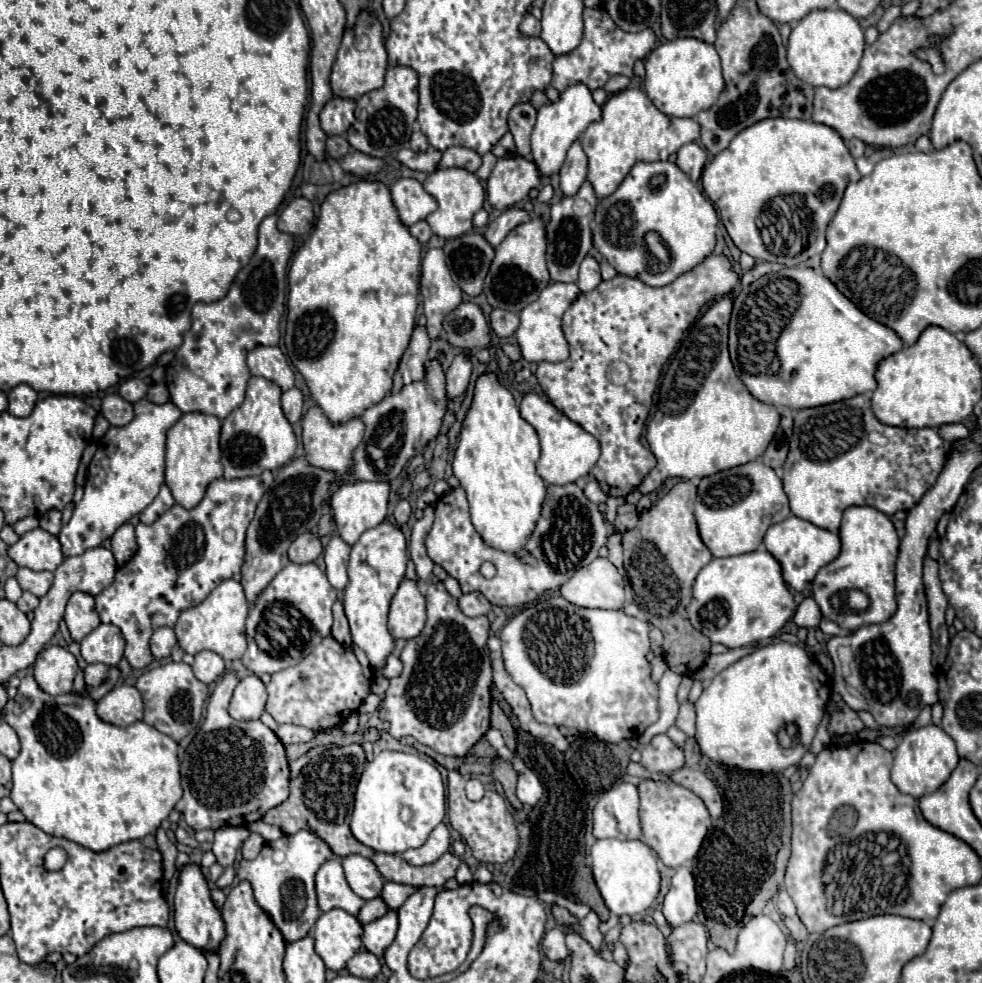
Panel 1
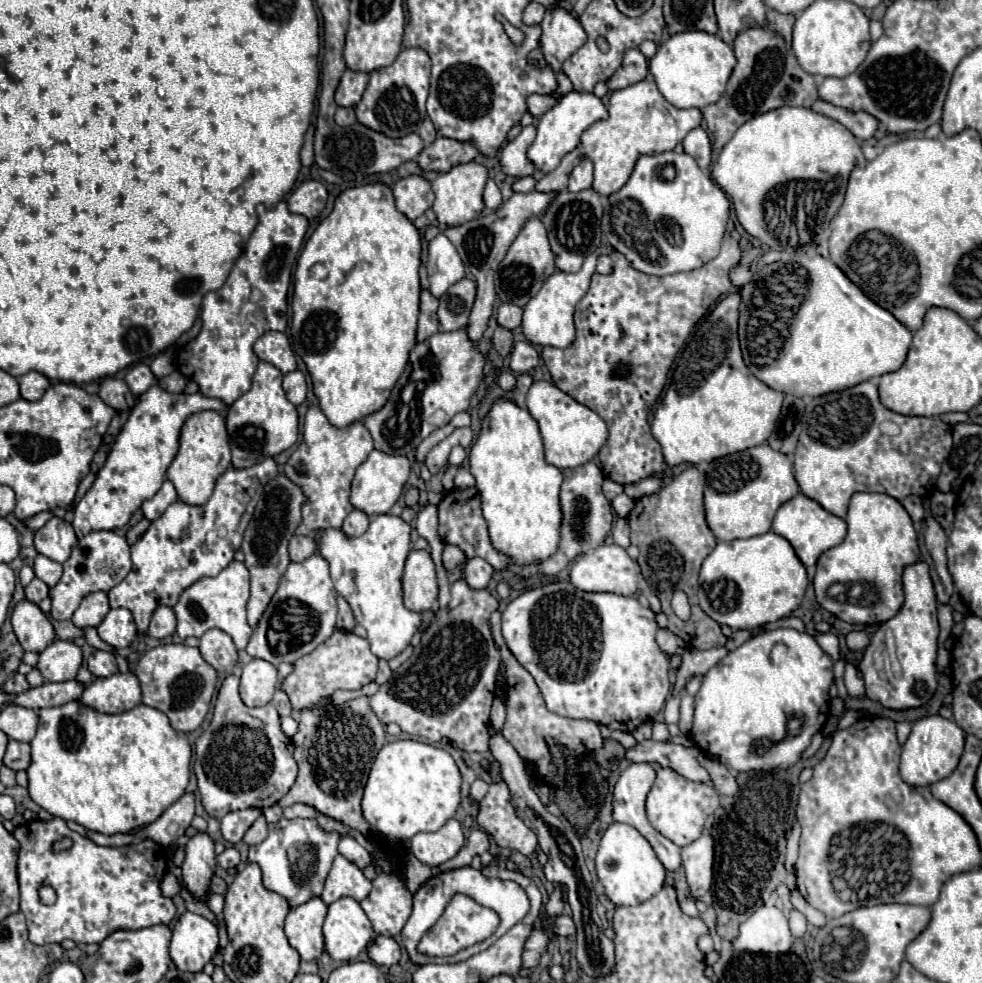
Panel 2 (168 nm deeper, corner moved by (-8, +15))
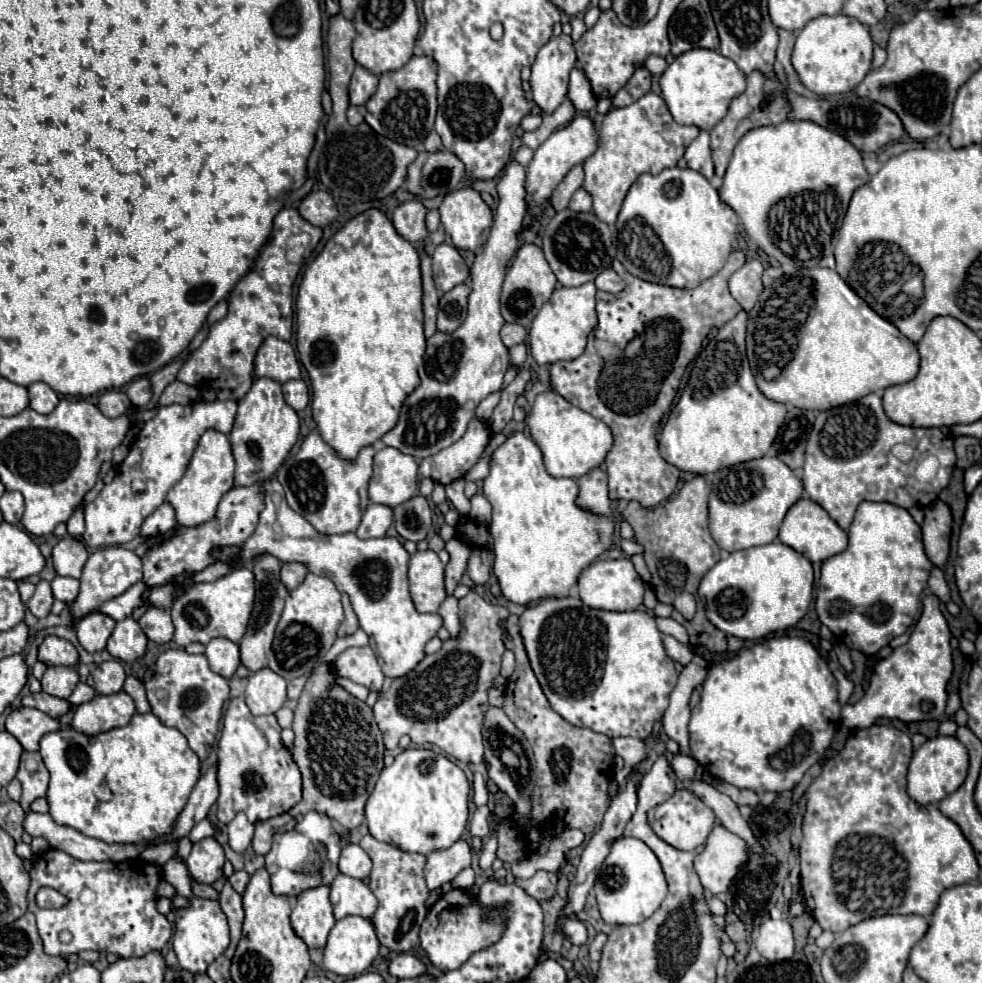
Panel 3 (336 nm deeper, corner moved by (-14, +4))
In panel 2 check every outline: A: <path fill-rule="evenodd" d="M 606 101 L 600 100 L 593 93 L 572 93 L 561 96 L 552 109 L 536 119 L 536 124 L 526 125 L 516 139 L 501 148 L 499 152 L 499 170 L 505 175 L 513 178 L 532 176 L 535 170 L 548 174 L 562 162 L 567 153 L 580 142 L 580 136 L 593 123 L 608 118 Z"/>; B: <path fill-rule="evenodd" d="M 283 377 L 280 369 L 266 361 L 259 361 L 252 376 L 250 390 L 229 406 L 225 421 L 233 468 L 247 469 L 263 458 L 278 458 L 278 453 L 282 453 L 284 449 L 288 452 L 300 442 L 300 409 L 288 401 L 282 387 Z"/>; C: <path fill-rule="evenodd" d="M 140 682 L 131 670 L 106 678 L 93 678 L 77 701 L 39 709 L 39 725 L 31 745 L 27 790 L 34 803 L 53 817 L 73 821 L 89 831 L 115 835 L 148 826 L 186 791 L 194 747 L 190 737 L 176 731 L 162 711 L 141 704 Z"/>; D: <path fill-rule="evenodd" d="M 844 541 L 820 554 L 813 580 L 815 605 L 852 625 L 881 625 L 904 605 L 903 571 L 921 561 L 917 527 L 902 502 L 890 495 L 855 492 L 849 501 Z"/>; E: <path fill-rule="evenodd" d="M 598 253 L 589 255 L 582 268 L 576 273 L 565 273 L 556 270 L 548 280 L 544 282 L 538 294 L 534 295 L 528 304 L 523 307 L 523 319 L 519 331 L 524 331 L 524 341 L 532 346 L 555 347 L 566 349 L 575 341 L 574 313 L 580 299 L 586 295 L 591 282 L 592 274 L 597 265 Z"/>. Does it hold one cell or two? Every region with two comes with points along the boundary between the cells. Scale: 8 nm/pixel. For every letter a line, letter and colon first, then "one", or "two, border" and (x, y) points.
A: two, border (536, 124), (536, 134), (525, 153), (527, 160), (535, 169)
B: one
C: two, border (77, 699), (83, 706), (104, 713), (117, 713), (140, 704)
D: one
E: one

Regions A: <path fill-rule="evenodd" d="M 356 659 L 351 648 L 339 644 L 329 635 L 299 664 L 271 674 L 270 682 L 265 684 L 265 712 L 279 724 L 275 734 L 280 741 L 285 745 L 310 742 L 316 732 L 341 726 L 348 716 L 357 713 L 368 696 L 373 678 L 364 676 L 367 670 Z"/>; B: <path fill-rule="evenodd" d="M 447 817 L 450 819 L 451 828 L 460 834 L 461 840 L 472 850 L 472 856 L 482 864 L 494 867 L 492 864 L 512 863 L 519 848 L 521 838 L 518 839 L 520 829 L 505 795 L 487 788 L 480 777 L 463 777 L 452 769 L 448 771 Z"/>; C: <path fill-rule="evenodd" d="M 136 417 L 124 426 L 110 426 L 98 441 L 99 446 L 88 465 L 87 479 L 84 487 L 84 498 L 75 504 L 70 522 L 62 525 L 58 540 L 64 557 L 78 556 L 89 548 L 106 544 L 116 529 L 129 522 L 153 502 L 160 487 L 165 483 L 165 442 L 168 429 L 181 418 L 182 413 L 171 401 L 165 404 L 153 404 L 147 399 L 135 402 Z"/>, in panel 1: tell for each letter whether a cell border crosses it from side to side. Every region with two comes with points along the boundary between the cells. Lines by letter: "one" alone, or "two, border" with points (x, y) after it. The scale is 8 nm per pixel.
A: two, border (279, 725), (284, 722), (295, 723), (308, 727), (315, 732)
B: two, border (466, 778), (464, 780), (464, 792), (469, 799), (480, 799), (487, 788)
C: one

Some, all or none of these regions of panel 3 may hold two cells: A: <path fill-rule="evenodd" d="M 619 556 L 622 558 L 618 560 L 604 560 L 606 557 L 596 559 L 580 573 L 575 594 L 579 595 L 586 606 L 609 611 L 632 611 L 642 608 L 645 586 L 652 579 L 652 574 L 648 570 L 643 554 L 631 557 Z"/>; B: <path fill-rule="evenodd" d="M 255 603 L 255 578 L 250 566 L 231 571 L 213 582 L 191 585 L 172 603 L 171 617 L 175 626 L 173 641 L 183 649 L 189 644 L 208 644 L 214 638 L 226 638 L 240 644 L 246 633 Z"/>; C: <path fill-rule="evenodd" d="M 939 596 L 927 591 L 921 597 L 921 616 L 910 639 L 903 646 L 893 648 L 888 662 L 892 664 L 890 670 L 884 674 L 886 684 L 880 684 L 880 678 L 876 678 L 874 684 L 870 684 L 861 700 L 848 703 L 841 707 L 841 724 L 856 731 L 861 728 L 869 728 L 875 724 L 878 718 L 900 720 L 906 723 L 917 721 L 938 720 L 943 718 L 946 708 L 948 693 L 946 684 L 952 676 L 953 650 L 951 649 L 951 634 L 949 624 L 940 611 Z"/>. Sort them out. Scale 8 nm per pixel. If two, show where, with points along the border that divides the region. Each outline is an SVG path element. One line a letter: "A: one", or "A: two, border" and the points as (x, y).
A: two, border (630, 557), (629, 560), (633, 564), (633, 568), (646, 584)
B: one
C: one

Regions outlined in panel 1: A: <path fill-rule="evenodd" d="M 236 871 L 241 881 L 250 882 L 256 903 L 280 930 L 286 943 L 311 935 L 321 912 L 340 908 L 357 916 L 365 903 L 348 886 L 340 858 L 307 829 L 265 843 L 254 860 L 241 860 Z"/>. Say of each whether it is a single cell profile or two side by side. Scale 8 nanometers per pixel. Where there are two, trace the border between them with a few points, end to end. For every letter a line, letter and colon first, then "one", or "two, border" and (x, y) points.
A: two, border (335, 855), (326, 859), (314, 874), (316, 901), (321, 911)

